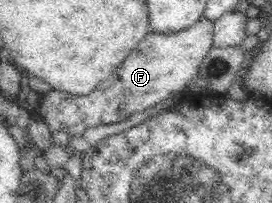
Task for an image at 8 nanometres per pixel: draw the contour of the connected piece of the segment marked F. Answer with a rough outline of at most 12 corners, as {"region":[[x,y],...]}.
{"region":[[207,16],[150,31],[87,95],[51,89],[49,130],[90,127],[186,93],[213,46]]}

